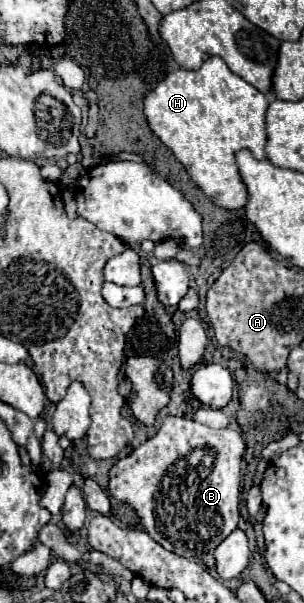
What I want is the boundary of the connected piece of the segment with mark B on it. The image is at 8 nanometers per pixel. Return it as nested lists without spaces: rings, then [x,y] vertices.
[[[168,415],[154,437],[146,439],[146,441],[144,441],[140,447],[136,447],[130,455],[118,459],[118,461],[112,465],[112,469],[110,469],[110,481],[108,481],[108,491],[110,491],[110,495],[112,495],[116,501],[122,501],[122,503],[130,505],[130,507],[138,513],[138,517],[140,517],[140,521],[142,521],[146,533],[148,533],[156,543],[160,543],[164,549],[168,549],[168,551],[172,551],[172,553],[176,553],[176,555],[182,555],[182,557],[186,557],[186,559],[196,561],[196,559],[200,559],[204,553],[214,551],[214,549],[238,527],[238,519],[240,519],[240,511],[238,511],[238,505],[240,505],[240,481],[242,481],[240,475],[242,475],[242,455],[244,455],[244,451],[246,451],[246,445],[244,445],[242,435],[240,435],[238,431],[232,431],[230,427],[226,427],[226,429],[212,429],[212,427],[208,427],[208,425],[202,425],[202,423],[192,421],[192,419],[186,419],[186,417]]]

